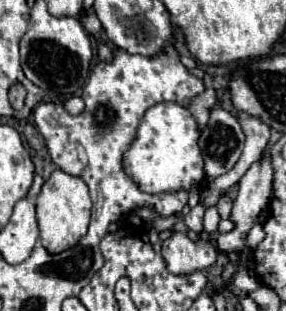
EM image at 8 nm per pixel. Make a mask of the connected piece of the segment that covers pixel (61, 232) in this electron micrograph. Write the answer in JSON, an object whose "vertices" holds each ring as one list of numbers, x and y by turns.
{"vertices":[[55,169,51,173,51,177,43,183,43,189,41,189,35,205,37,205,41,243,51,255,75,247,77,241,85,235,87,225,89,225,89,213,91,213,91,197,81,179,67,175,61,169]]}

